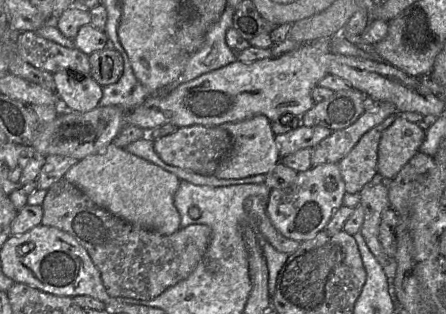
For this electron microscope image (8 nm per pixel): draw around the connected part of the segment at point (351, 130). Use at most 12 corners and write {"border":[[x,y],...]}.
{"border":[[378,103],[313,146],[312,166],[338,163],[367,131],[397,114]]}

